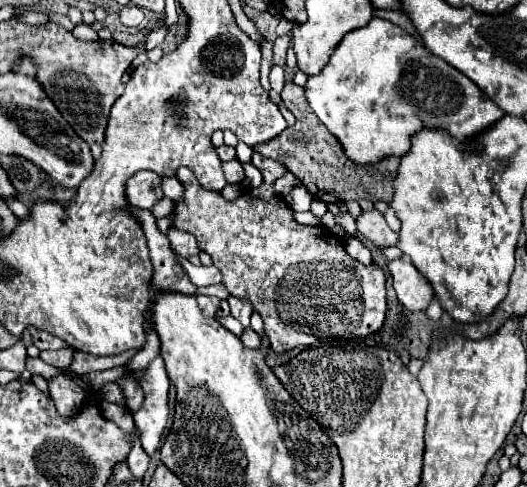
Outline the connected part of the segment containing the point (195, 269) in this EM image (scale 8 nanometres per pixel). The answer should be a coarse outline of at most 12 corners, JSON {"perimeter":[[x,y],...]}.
{"perimeter":[[186,258],[178,259],[197,287],[221,283],[221,271],[213,265],[195,266]]}

